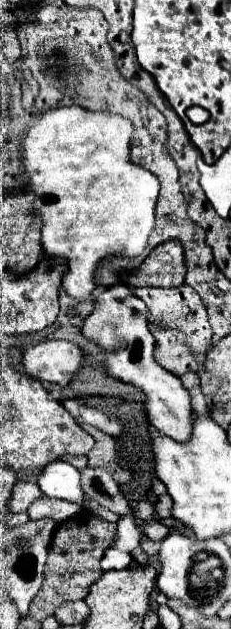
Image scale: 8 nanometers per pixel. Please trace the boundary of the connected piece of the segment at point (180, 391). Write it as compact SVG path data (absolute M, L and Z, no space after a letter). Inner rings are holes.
M114 285L98 297L96 309L84 321L82 335L88 341L92 341L94 345L98 345L100 349L104 349L104 353L106 353L104 365L106 365L106 371L110 377L142 389L142 393L146 395L144 409L148 413L148 421L164 435L170 435L176 441L186 441L192 431L190 395L182 387L182 383L176 375L172 375L170 371L166 371L164 367L160 367L154 361L154 357L152 357L154 337L150 333L146 313L148 313L148 307L142 299L138 299L126 285ZM120 339L126 341L126 347L118 353L110 351L112 345Z

